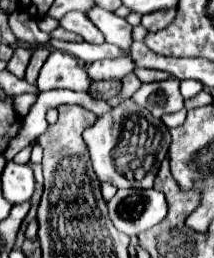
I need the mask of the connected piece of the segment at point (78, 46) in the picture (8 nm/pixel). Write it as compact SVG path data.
M53 39L51 45L59 51L65 51L65 53L71 53L73 57L85 61L85 63L93 63L97 59L103 59L103 57L119 57L121 51L115 47L115 45L109 45L109 43L103 43L103 45L91 45L87 41L81 41L81 43L67 43L67 41L59 41L59 39Z

